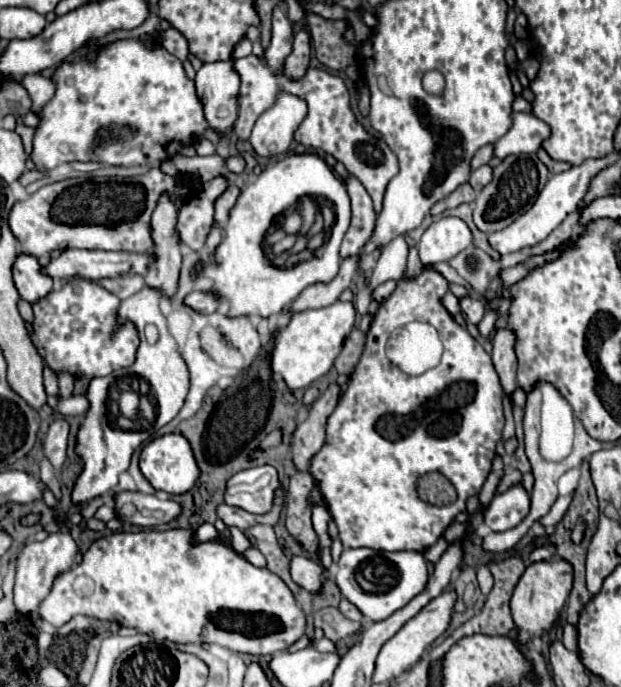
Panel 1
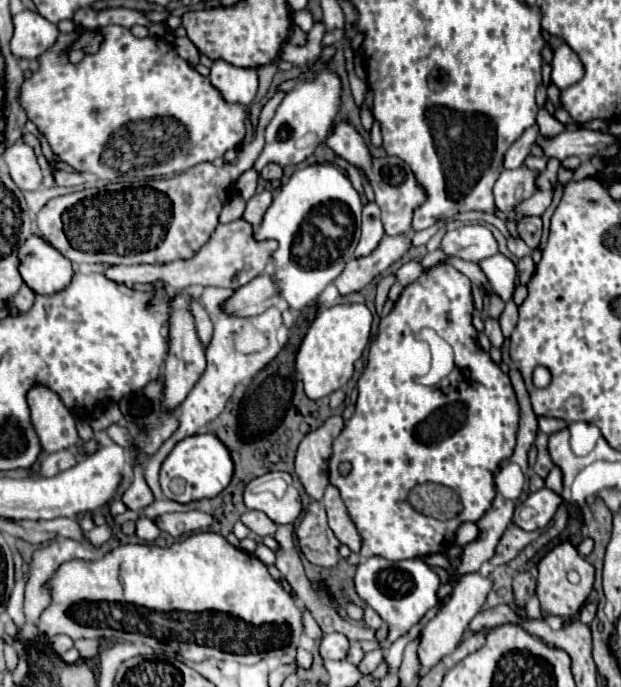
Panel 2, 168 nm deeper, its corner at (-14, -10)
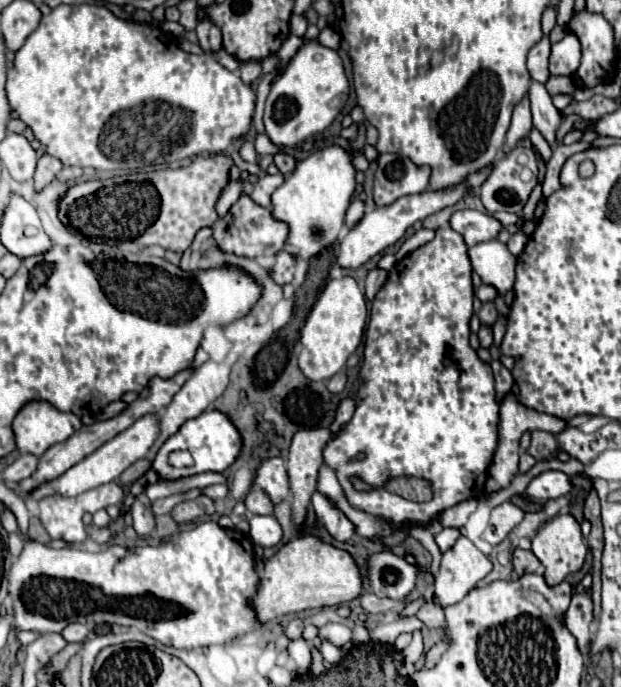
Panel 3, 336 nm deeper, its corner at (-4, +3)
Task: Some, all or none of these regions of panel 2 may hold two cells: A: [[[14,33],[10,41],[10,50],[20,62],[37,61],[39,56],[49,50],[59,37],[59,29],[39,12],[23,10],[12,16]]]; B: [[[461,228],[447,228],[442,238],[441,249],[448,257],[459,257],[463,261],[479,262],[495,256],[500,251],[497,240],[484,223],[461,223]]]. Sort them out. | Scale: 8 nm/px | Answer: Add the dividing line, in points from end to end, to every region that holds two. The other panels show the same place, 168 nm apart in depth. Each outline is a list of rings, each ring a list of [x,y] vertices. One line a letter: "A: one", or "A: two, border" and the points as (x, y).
A: one
B: one

